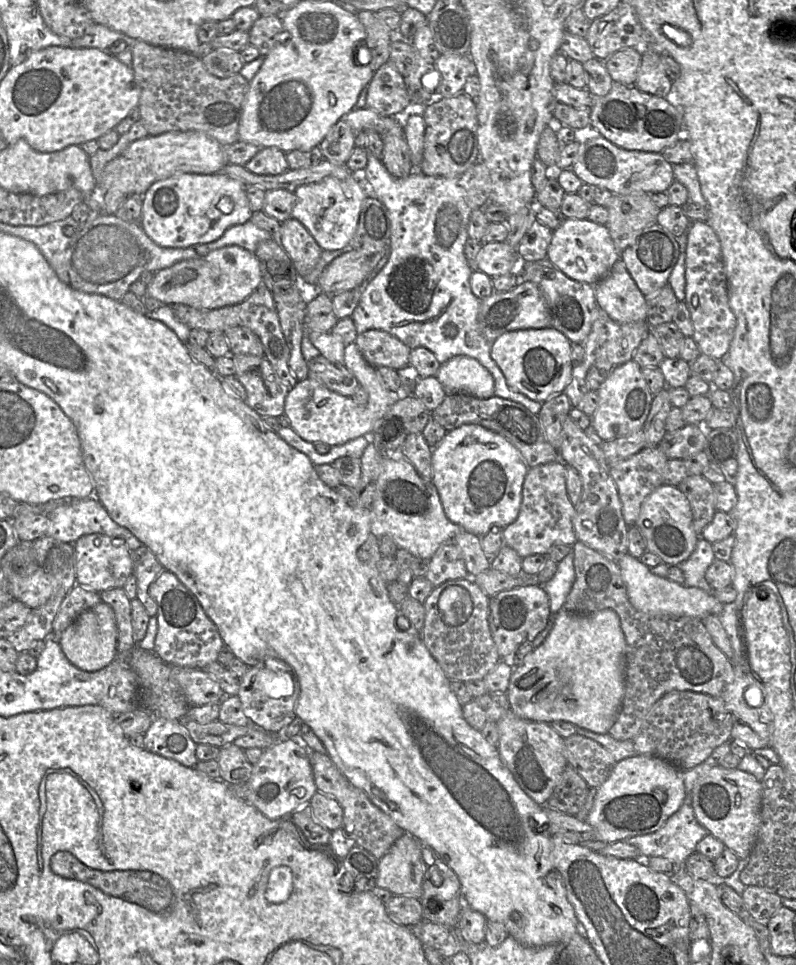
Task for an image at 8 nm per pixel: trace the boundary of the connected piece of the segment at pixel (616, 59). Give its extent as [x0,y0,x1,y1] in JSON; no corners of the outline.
[605,48,641,86]

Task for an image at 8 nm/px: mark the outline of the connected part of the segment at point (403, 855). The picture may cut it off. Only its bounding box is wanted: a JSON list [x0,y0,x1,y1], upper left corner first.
[376,831,423,899]

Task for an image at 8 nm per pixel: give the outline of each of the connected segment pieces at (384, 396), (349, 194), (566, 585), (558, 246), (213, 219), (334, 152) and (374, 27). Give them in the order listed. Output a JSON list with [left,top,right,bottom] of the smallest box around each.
[[284,342,399,446],[292,175,370,250],[543,551,575,615],[547,218,621,285],[141,173,251,248],[319,119,355,164],[356,10,395,72]]

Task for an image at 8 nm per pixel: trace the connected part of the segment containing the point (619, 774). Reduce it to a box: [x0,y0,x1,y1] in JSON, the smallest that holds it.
[585,755,685,844]

